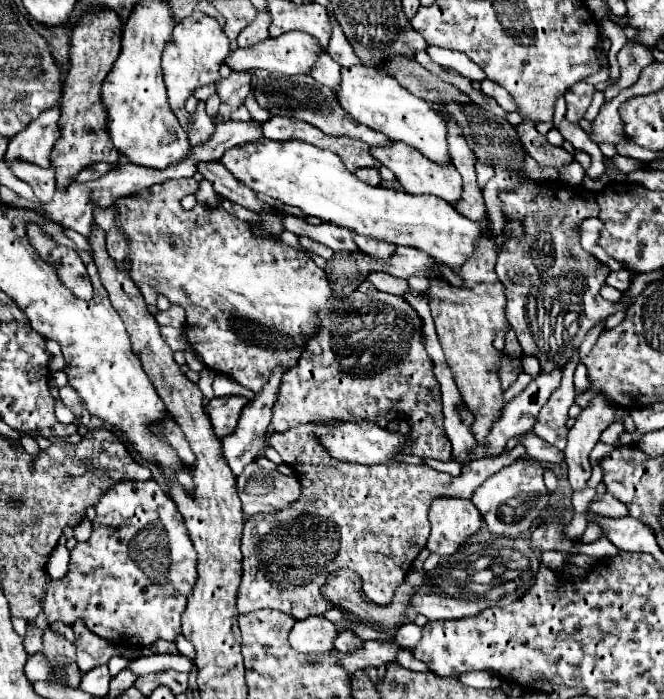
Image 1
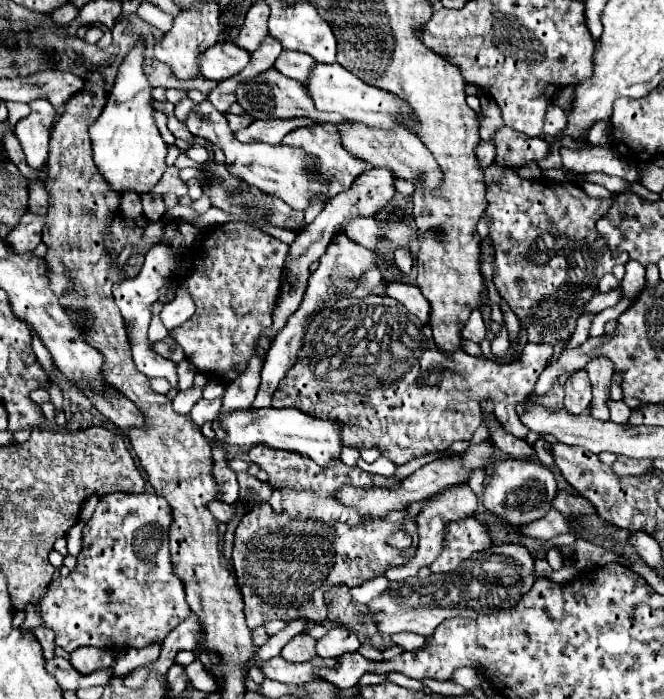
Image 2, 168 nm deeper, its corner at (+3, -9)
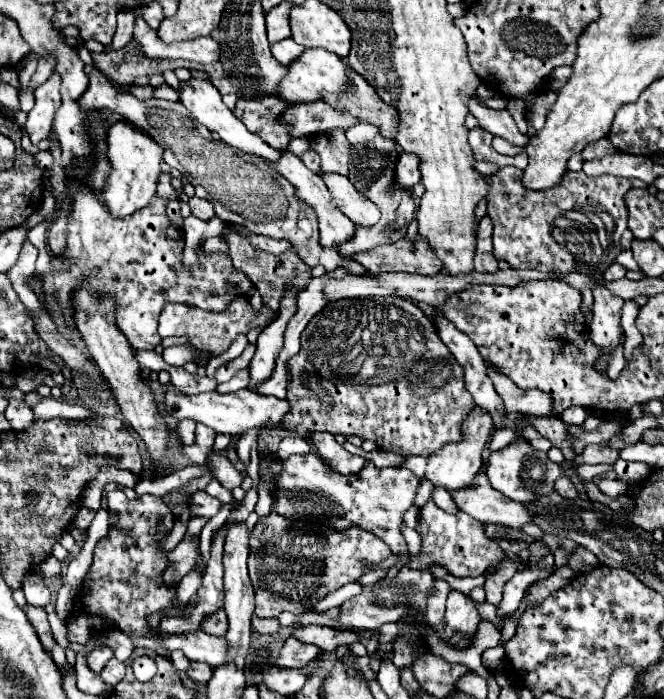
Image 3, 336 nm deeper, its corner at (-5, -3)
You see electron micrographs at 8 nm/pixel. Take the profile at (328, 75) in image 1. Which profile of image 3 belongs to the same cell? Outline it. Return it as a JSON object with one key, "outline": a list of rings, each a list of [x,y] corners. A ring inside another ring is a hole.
{"outline":[[[282,39],[278,43],[270,43],[270,51],[272,51],[274,59],[278,59],[278,63],[288,65],[288,63],[292,63],[292,59],[296,59],[296,55],[300,55],[304,51],[304,47],[300,47],[292,39]]]}

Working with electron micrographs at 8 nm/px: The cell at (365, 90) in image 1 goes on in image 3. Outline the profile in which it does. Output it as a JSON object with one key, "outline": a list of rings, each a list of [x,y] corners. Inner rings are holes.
{"outline":[[[306,49],[298,59],[288,65],[288,73],[280,79],[276,87],[276,95],[290,103],[310,103],[322,99],[322,91],[342,93],[348,87],[346,67],[340,57],[324,51],[324,49]]]}

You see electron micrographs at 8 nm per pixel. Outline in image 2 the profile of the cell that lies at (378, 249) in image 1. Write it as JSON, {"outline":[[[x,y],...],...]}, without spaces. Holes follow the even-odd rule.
{"outline":[[[372,217],[350,221],[344,231],[352,241],[356,241],[358,245],[362,245],[366,249],[376,249],[378,247],[380,229],[376,229],[376,221],[372,221]]]}

